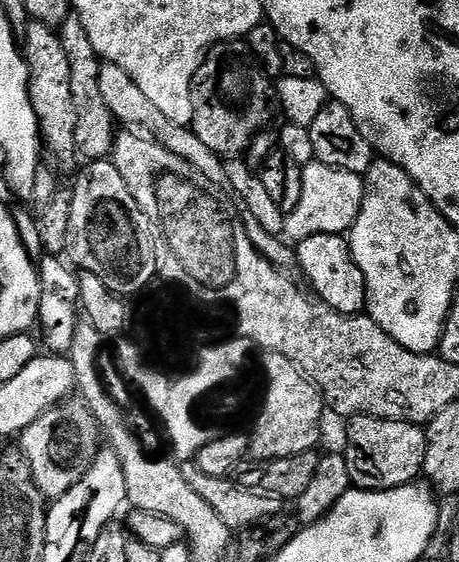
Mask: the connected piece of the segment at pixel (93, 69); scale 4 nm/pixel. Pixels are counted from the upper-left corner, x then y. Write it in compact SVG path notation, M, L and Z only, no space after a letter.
M69 16L57 27L60 44L64 44L64 53L68 55L68 65L72 72L72 104L76 108L76 148L78 154L86 160L106 160L111 157L116 133L116 119L108 112L108 104L100 92L100 59L92 40L88 40L88 31L76 16Z

